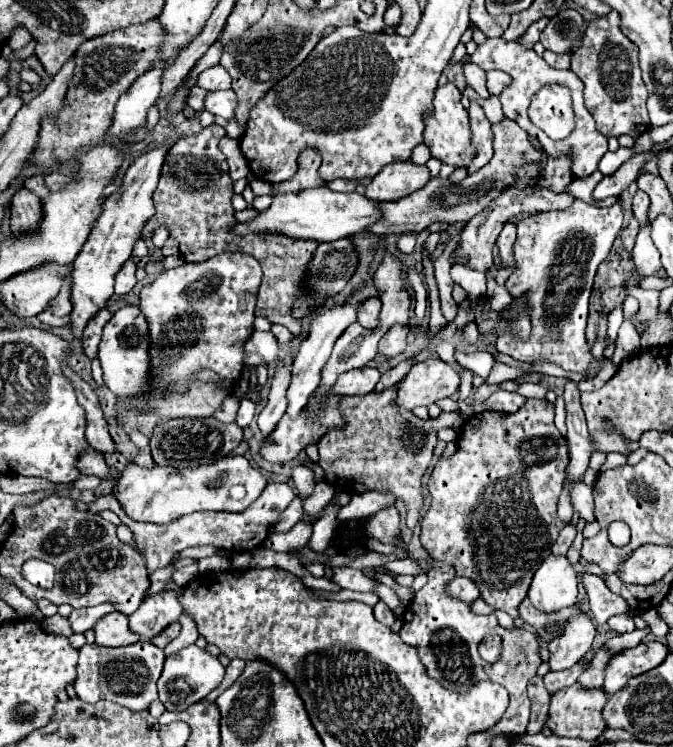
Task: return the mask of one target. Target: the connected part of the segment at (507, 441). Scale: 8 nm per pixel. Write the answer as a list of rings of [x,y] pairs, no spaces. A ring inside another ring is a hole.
[[[526,400],[526,404],[516,410],[514,414],[506,414],[506,412],[484,412],[476,416],[476,422],[468,422],[462,430],[460,430],[460,440],[456,440],[458,450],[448,456],[448,458],[440,458],[432,470],[428,488],[432,494],[432,502],[430,502],[430,510],[426,512],[426,516],[422,518],[422,546],[428,550],[428,554],[440,562],[446,562],[450,566],[454,566],[456,576],[466,576],[470,578],[478,590],[480,590],[480,598],[498,608],[508,612],[512,618],[518,618],[518,604],[526,598],[528,586],[532,582],[532,574],[540,568],[540,562],[544,562],[544,558],[550,554],[550,548],[560,532],[560,528],[564,526],[558,516],[556,516],[556,506],[558,506],[558,496],[562,492],[562,482],[564,482],[564,474],[566,474],[566,466],[568,466],[568,446],[566,446],[566,438],[558,432],[558,428],[554,426],[554,404],[548,400]]]

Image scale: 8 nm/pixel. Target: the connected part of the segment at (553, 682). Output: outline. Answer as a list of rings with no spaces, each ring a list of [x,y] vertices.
[[[582,658],[580,662],[576,662],[576,664],[574,664],[572,668],[568,668],[568,670],[560,670],[560,672],[550,670],[550,672],[544,676],[544,686],[546,686],[546,690],[548,690],[550,694],[554,694],[556,690],[562,690],[562,688],[572,686],[572,684],[576,682],[576,678],[578,678],[584,670],[588,670],[588,668],[590,668],[590,660]]]

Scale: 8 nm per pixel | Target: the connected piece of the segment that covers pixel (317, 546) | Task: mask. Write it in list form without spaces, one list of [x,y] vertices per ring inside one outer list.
[[[330,508],[326,512],[324,518],[320,518],[314,526],[312,526],[312,536],[308,540],[308,546],[314,552],[324,552],[330,542],[332,542],[332,534],[336,534],[336,512],[338,508]]]

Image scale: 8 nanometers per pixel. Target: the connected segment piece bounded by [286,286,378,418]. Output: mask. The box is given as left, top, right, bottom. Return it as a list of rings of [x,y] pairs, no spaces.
[[[374,286],[364,288],[364,290],[358,292],[350,302],[344,302],[342,306],[332,308],[332,310],[328,310],[328,312],[324,312],[324,314],[320,314],[320,316],[316,316],[316,318],[312,320],[310,334],[302,340],[300,350],[298,350],[294,362],[292,362],[292,380],[290,380],[290,386],[288,386],[288,390],[286,390],[286,398],[288,398],[286,414],[288,414],[290,418],[296,418],[296,416],[302,412],[302,408],[304,408],[306,402],[308,402],[308,396],[318,388],[322,368],[326,366],[326,362],[328,362],[328,358],[330,358],[330,352],[332,352],[334,342],[340,338],[340,334],[342,334],[352,322],[356,322],[356,306],[358,306],[360,300],[364,300],[364,298],[368,298],[368,296],[378,296]]]

